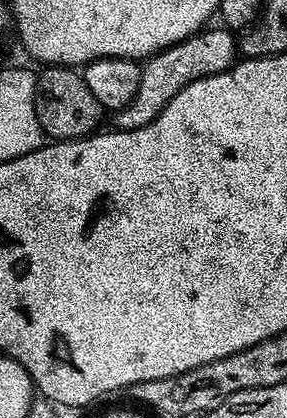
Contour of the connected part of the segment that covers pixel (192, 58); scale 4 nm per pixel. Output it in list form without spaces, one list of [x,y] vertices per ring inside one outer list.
[[[204,28],[198,34],[152,54],[142,63],[141,88],[137,88],[137,96],[133,96],[133,100],[129,100],[129,104],[125,108],[114,111],[114,129],[145,128],[145,124],[149,124],[153,120],[157,120],[157,116],[161,116],[161,112],[167,107],[169,100],[173,100],[173,96],[177,96],[177,92],[181,92],[181,88],[185,88],[205,76],[225,72],[230,66],[235,65],[237,61],[236,35],[226,28],[211,29]]]

